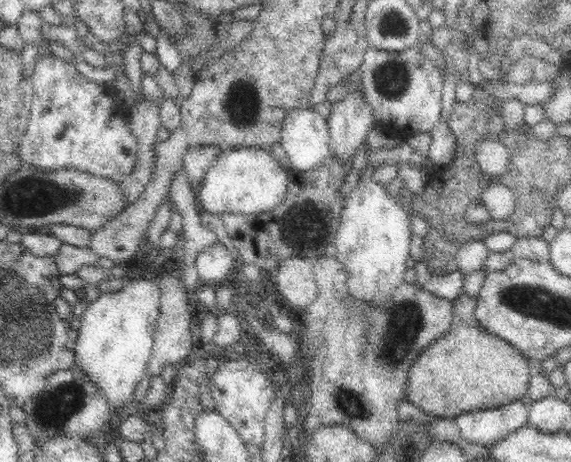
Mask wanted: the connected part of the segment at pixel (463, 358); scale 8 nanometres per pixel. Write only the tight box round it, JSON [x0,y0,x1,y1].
[409,294,534,419]

